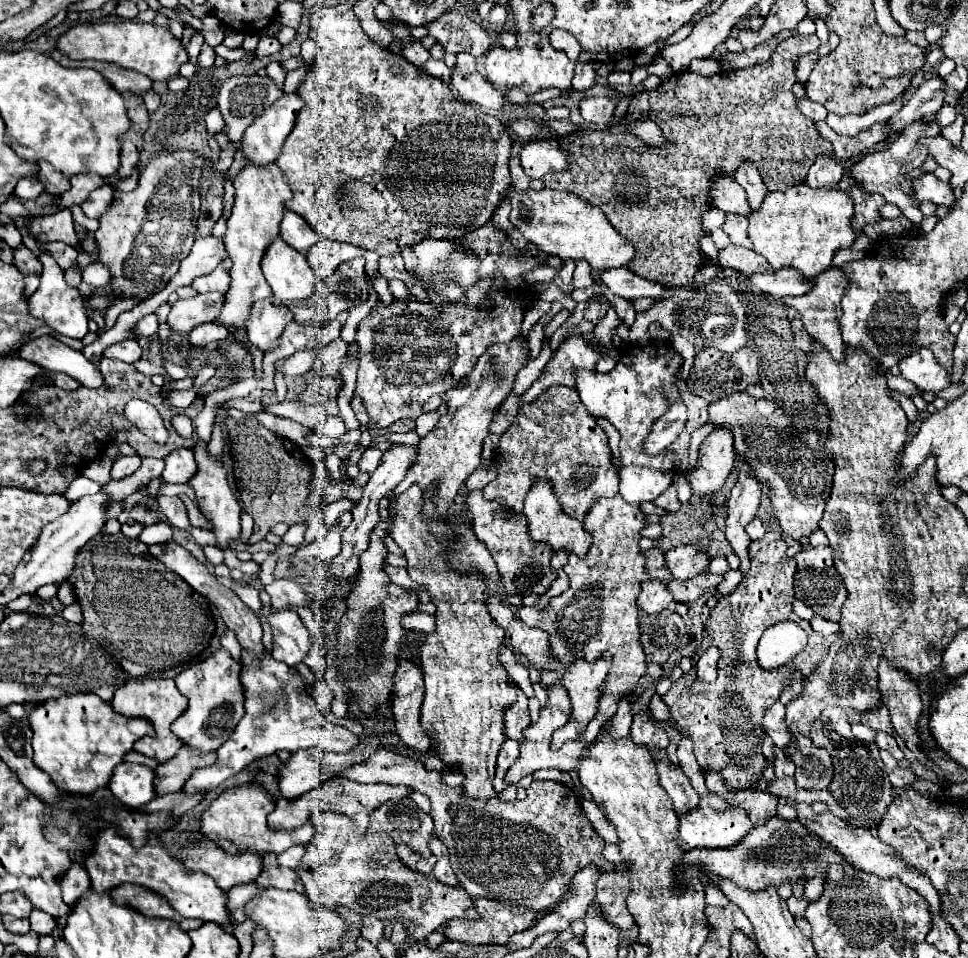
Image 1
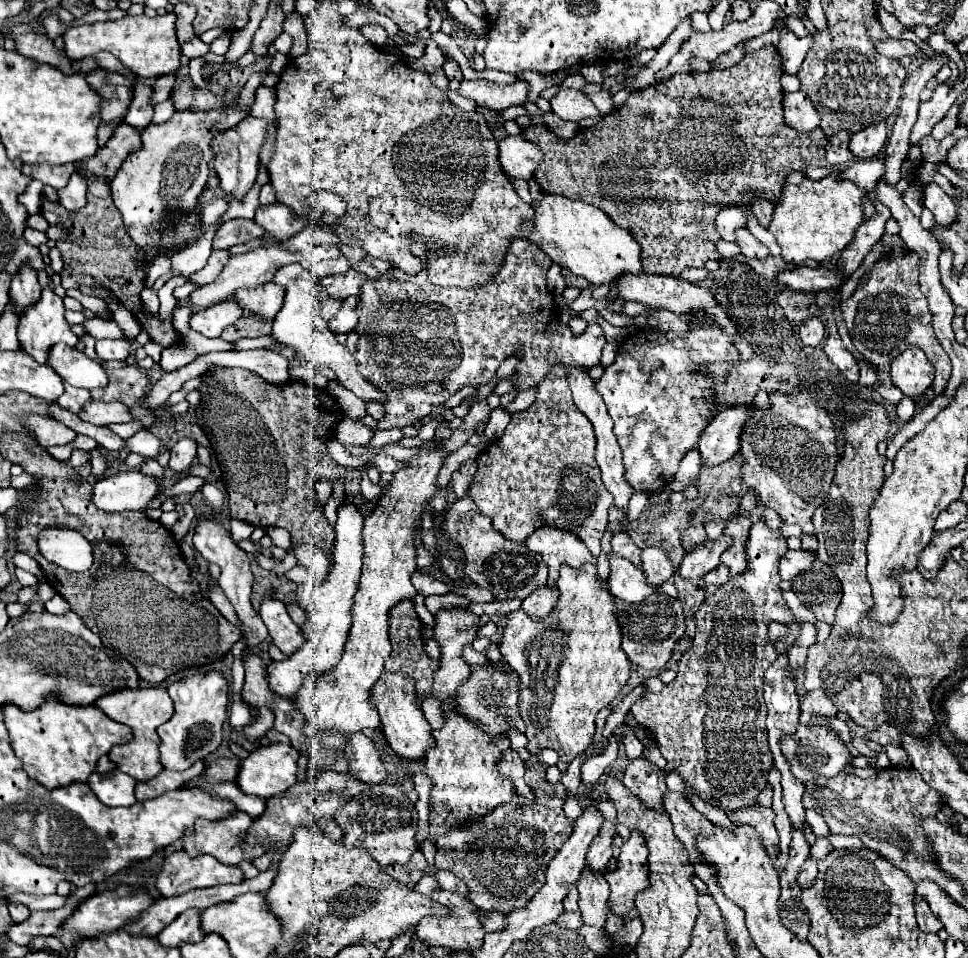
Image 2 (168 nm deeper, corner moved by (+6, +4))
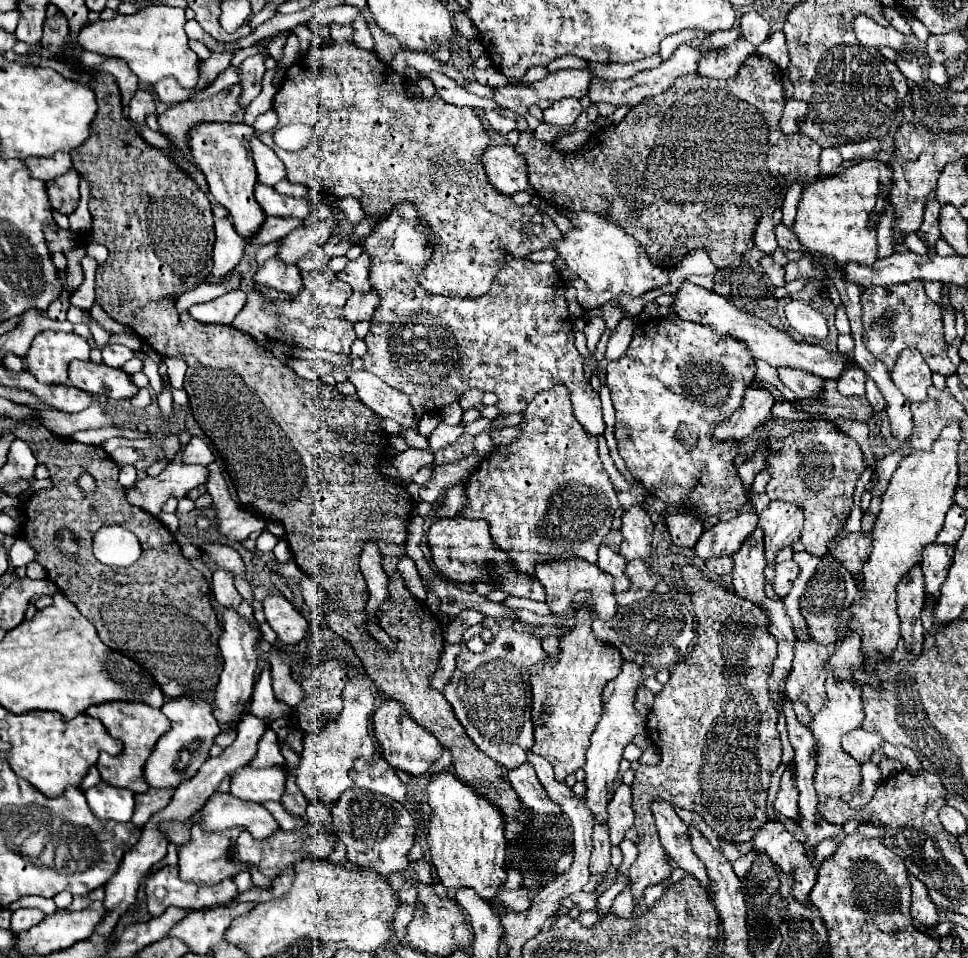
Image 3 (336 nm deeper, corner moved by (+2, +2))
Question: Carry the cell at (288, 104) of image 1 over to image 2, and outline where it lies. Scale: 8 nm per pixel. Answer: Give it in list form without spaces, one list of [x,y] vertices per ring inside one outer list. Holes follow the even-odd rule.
[[[248,116],[244,118],[240,124],[236,124],[234,128],[218,134],[212,142],[212,150],[214,150],[214,170],[218,172],[220,178],[220,186],[226,194],[230,194],[236,200],[242,200],[242,196],[250,190],[250,186],[254,186],[256,176],[258,176],[258,162],[260,162],[260,148],[264,144],[268,136],[268,120],[266,118],[254,118]]]

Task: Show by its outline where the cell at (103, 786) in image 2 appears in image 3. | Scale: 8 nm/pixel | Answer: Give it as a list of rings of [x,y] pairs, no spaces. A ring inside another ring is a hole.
[[[100,782],[84,796],[90,810],[94,812],[94,816],[100,816],[100,820],[130,822],[134,810],[134,794],[130,790],[118,790],[106,782]]]

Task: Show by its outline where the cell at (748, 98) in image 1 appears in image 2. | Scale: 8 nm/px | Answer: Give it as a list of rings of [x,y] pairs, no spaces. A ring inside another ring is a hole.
[[[764,46],[756,52],[750,52],[746,56],[764,56],[760,58],[744,58],[738,64],[734,64],[728,70],[710,70],[710,72],[688,72],[688,74],[674,74],[674,78],[668,78],[666,82],[658,82],[654,86],[642,88],[642,90],[634,90],[630,94],[630,98],[626,100],[624,106],[616,108],[612,114],[604,116],[596,126],[592,128],[582,128],[578,130],[578,134],[570,140],[564,140],[560,136],[556,136],[548,126],[538,124],[538,126],[528,126],[522,136],[530,142],[536,142],[542,152],[544,152],[544,160],[540,162],[538,170],[534,172],[536,182],[540,184],[540,188],[544,192],[552,192],[552,194],[564,194],[572,200],[582,200],[586,204],[594,204],[600,210],[604,210],[608,214],[608,218],[618,224],[620,228],[626,228],[632,232],[634,240],[642,246],[642,270],[646,274],[670,274],[670,276],[680,276],[680,272],[684,268],[704,268],[704,264],[708,260],[722,260],[722,256],[716,250],[716,240],[720,238],[720,234],[714,228],[714,218],[718,214],[720,208],[724,206],[740,206],[740,204],[748,204],[750,198],[768,198],[770,202],[774,202],[780,192],[782,186],[786,182],[786,178],[794,172],[794,170],[802,170],[808,166],[826,166],[826,156],[824,156],[824,148],[826,148],[826,134],[822,132],[822,128],[812,130],[812,134],[800,134],[798,130],[790,130],[790,126],[786,126],[784,118],[782,118],[782,86],[780,86],[780,76],[784,74],[782,70],[782,60],[780,54],[774,46]]]

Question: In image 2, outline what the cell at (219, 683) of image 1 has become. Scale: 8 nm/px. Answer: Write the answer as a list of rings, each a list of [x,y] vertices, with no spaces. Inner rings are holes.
[[[212,670],[172,682],[168,694],[174,700],[174,716],[156,730],[162,740],[162,766],[168,770],[186,770],[222,744],[222,726],[228,718],[230,704],[230,684],[222,672]]]

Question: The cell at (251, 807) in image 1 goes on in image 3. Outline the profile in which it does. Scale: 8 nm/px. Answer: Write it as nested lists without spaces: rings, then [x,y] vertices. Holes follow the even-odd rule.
[[[199,825],[193,826],[190,844],[186,844],[186,848],[178,848],[178,854],[180,854],[180,860],[178,860],[180,878],[184,882],[192,882],[192,884],[214,886],[218,882],[222,882],[224,878],[234,878],[238,872],[246,870],[244,864],[236,866],[238,862],[230,860],[230,852],[232,852],[234,840],[238,838],[240,832],[242,832],[240,828],[233,828],[223,832],[204,832]]]

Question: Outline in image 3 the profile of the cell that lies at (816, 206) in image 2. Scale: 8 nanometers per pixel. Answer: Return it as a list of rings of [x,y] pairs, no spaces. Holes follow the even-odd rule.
[[[862,160],[838,174],[830,174],[806,186],[802,190],[802,200],[798,204],[798,214],[794,222],[794,234],[802,242],[804,250],[816,254],[830,254],[838,264],[874,264],[878,258],[876,224],[870,222],[876,210],[878,196],[886,196],[884,188],[892,184],[892,168],[878,160]]]

